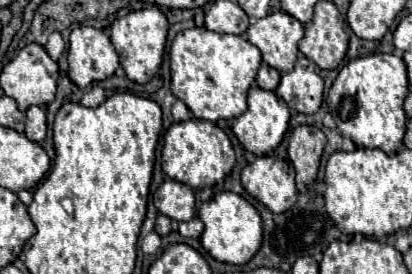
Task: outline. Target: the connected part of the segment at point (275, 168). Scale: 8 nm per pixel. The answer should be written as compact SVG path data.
M259 156L241 172L243 188L263 202L271 212L281 214L295 206L297 188L291 164L277 156Z

